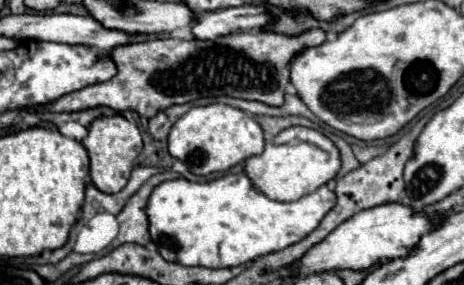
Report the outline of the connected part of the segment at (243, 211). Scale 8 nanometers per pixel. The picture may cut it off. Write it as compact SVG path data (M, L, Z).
M238 173L238 175L224 175L220 179L206 183L192 183L188 179L164 181L152 191L146 205L146 215L148 215L150 237L156 243L158 253L166 261L180 261L180 265L202 265L202 267L218 269L218 267L236 267L266 253L274 253L298 243L318 227L318 223L334 207L334 203L336 203L336 195L324 185L314 193L300 197L298 201L290 201L290 203L272 201L264 193L252 187L246 173Z

